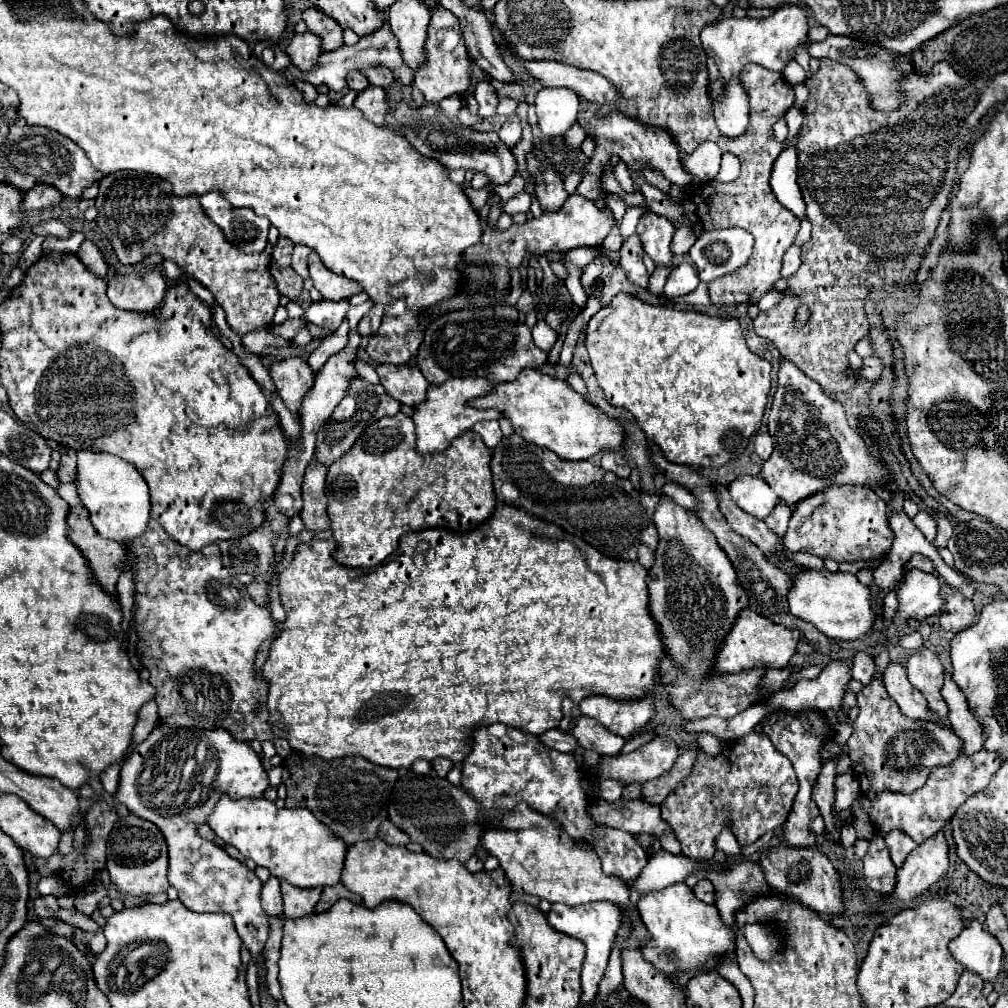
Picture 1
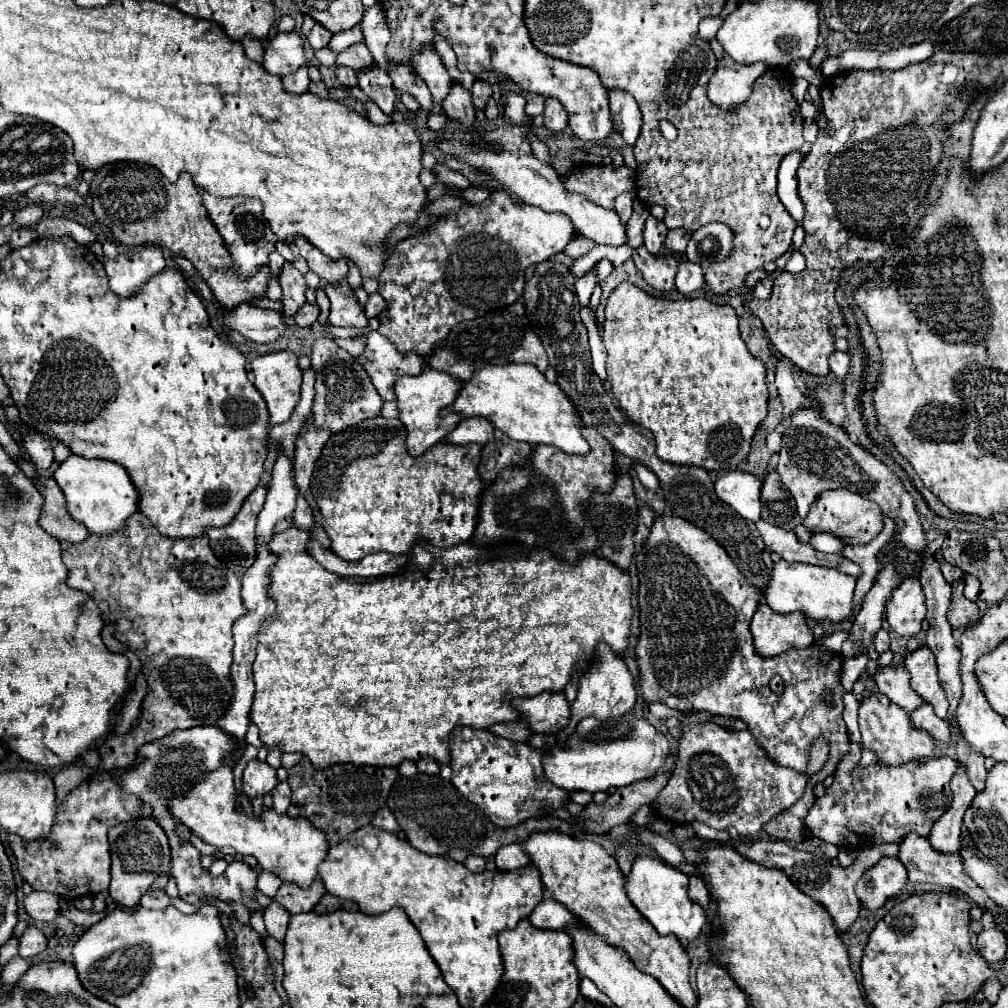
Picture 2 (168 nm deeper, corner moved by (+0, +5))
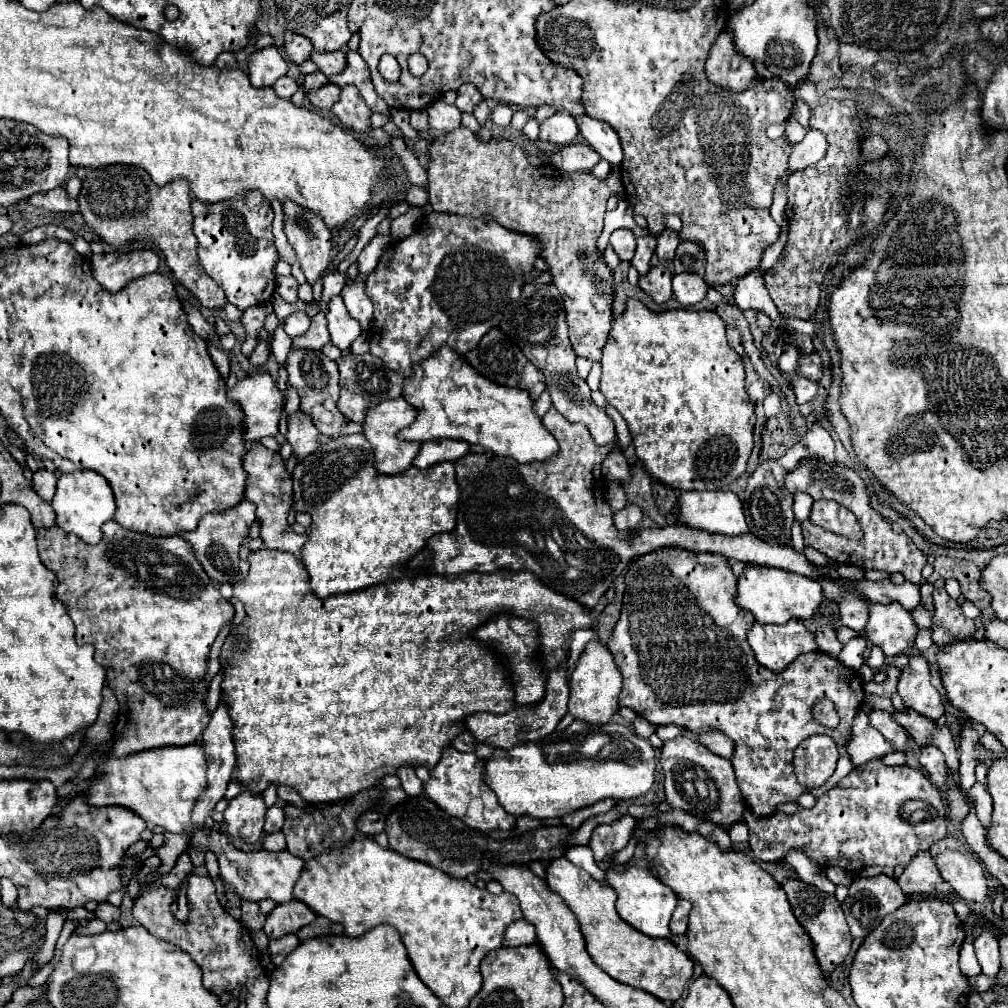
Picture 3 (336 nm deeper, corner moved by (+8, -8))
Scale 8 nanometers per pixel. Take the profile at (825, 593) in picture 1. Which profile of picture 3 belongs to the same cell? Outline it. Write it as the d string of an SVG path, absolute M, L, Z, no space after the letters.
M752 564L738 578L738 604L750 610L756 622L760 624L786 624L792 618L808 620L816 614L822 602L828 602L828 600L824 598L818 580L788 572L788 570Z

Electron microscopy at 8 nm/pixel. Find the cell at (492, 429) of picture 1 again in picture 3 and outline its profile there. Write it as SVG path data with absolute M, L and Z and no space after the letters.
M432 440L428 444L422 444L418 456L414 458L414 466L424 470L444 460L454 462L466 454L470 454L470 444L464 444L464 440Z

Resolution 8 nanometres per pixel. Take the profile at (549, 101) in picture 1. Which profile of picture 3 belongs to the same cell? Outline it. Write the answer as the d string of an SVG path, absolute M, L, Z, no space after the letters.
M556 112L554 116L550 116L540 124L540 140L544 142L566 146L572 144L576 136L578 136L578 126L568 112Z

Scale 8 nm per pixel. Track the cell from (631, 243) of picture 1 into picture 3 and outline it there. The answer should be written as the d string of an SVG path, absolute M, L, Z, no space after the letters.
M660 264L650 268L650 272L646 276L640 276L638 286L654 300L654 302L666 302L672 298L672 272Z

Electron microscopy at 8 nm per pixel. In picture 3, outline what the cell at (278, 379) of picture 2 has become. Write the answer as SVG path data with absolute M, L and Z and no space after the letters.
M256 372L254 376L238 380L236 386L228 390L228 396L238 402L246 414L246 442L278 434L284 398L270 372Z

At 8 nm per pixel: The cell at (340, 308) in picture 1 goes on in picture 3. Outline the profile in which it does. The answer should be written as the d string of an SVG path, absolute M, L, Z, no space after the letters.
M334 296L330 300L326 320L328 320L328 332L332 336L332 342L340 350L348 350L348 346L360 336L360 324L352 316L348 316L348 310L340 296Z

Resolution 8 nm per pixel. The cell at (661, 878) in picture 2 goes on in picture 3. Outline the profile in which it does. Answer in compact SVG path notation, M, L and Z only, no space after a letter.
M628 866L622 874L616 874L614 870L606 870L605 876L610 882L610 886L618 892L616 900L616 910L622 920L626 920L630 926L640 930L642 934L650 938L668 938L670 936L670 916L676 908L678 896L672 892L672 888L666 888L664 882L660 882L658 876L652 874L648 868L640 866Z

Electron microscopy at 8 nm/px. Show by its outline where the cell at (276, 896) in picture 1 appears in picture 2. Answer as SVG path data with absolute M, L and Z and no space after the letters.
M274 901L270 907L266 907L264 923L266 923L268 933L270 933L276 941L284 943L286 929L288 929L288 925L290 925L290 913L284 911L284 907L280 907L280 905Z

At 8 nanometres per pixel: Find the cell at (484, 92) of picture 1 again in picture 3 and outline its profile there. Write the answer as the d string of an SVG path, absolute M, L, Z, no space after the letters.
M462 84L458 88L458 100L456 100L456 106L462 110L462 112L472 112L474 106L482 100L480 92L476 90L474 84Z

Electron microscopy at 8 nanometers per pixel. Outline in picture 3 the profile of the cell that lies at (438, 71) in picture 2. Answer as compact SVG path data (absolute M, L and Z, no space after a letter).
M434 100L428 108L428 136L438 138L460 126L460 110L456 106L446 104L444 100Z

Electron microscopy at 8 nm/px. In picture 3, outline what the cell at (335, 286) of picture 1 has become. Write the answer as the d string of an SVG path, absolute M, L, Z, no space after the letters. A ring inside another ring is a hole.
M294 202L284 204L284 232L290 246L296 252L296 260L306 276L308 284L314 284L324 276L332 260L332 232L326 228L320 216L296 206ZM302 216L312 226L312 234L304 232L294 218Z

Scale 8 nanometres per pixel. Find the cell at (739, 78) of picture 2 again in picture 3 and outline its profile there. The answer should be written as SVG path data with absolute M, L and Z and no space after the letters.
M724 30L716 38L706 60L706 76L708 82L730 92L744 92L752 80L758 78L758 72L750 60L744 60L744 56L734 50L732 32Z

